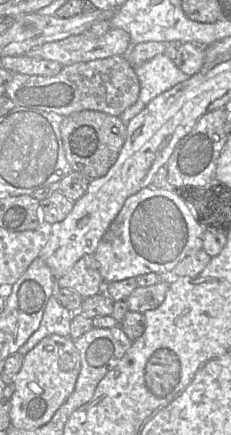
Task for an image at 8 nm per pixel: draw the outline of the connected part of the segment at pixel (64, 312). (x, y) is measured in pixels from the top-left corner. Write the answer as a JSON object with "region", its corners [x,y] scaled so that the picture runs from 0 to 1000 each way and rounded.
{"region":[[[221,680],[199,701],[169,754],[78,805],[100,818],[212,770],[303,772],[316,722],[281,708],[238,680]]]}

